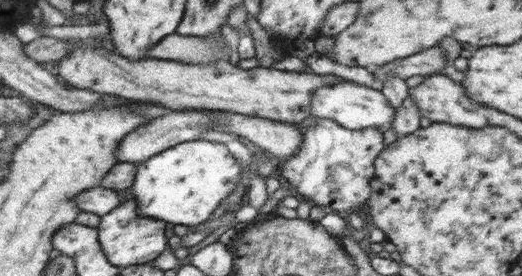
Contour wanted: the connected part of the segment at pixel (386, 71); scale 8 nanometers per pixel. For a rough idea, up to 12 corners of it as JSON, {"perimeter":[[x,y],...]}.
{"perimeter":[[439,46],[392,61],[369,72],[382,83],[387,76],[424,78],[446,67]]}

